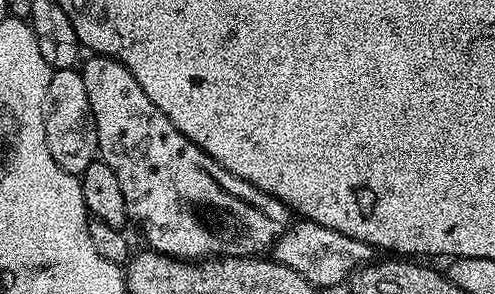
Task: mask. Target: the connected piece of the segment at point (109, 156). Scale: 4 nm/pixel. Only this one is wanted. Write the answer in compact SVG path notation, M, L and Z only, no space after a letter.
M96 55L84 61L79 70L98 133L98 154L123 186L127 211L141 224L144 244L180 261L268 254L291 224L290 209L279 198L231 175L207 151L191 143L151 103L123 63Z

